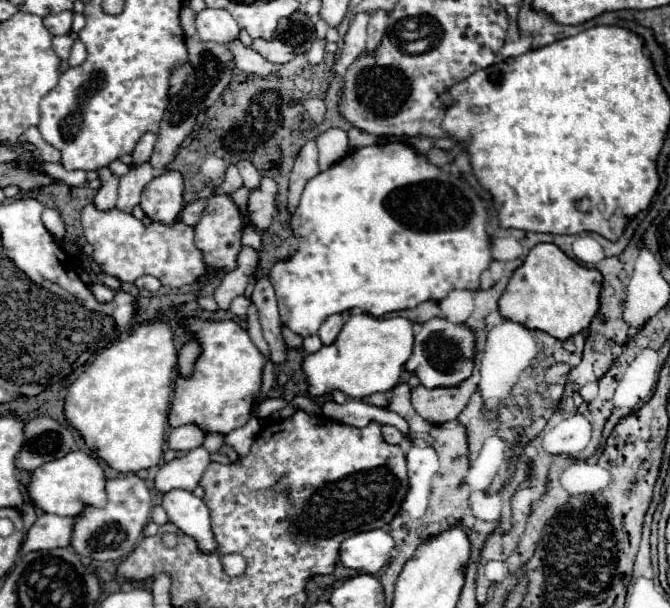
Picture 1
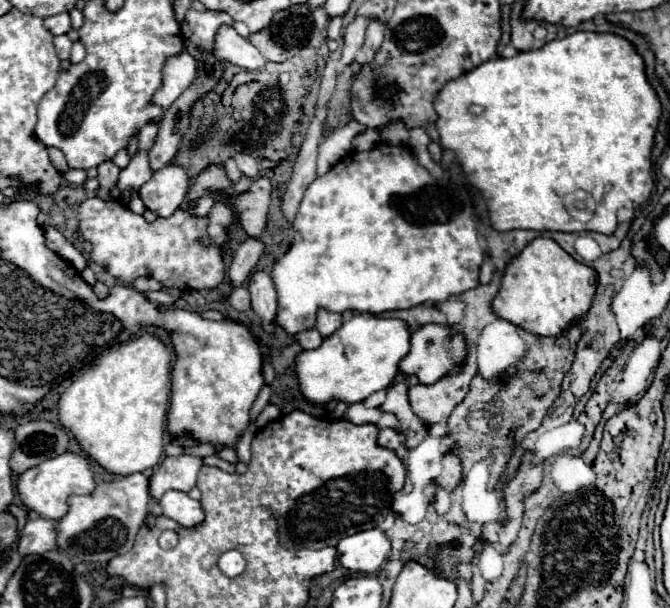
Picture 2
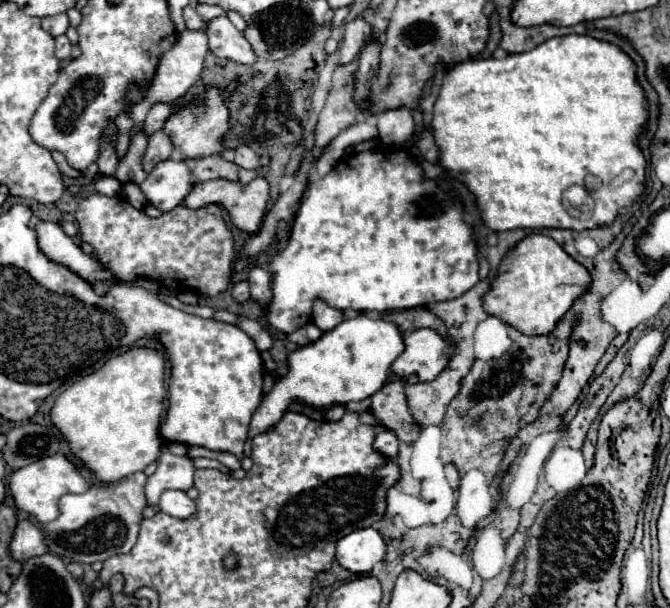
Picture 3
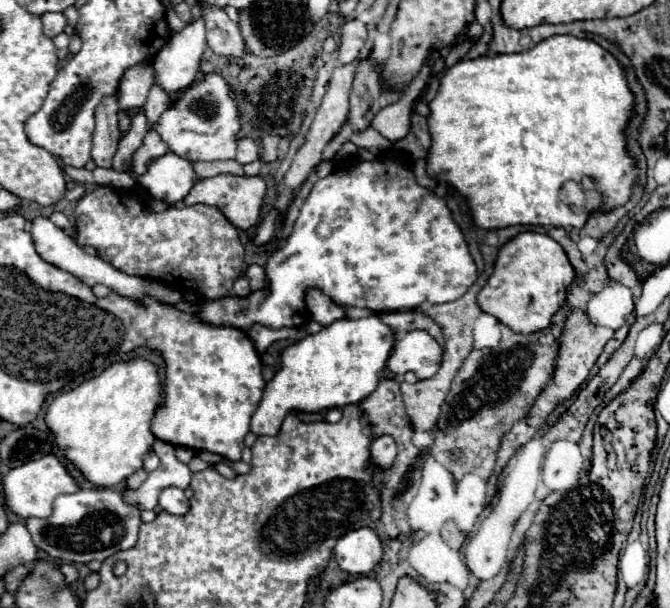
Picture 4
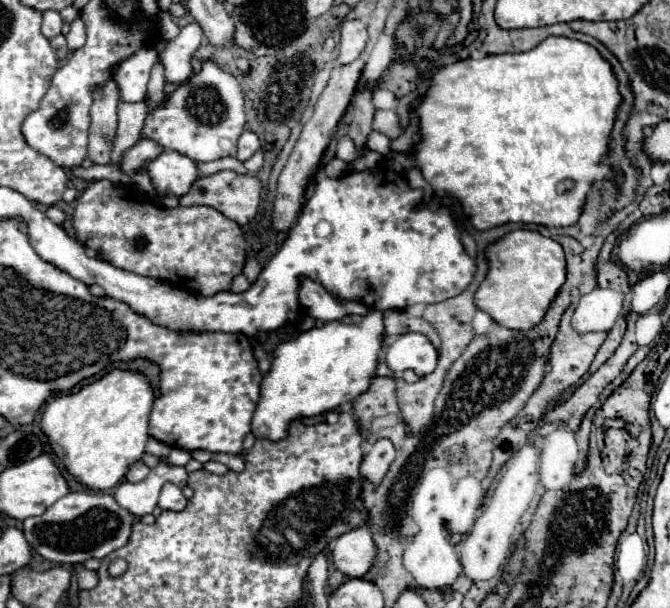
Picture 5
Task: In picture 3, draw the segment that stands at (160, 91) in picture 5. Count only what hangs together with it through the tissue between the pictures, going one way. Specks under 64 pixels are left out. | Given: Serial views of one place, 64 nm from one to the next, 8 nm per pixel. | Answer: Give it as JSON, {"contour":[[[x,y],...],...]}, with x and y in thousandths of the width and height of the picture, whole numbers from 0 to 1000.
{"contour":[[[227,171],[224,184],[215,197],[215,217],[230,220],[233,214],[239,214],[245,207],[251,191],[254,191],[254,171]]]}

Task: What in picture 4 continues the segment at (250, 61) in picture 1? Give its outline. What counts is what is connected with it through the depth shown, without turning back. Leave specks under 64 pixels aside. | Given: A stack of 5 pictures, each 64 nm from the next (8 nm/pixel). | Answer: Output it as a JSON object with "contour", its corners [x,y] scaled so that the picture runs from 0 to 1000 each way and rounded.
{"contour":[[[299,3],[299,16],[301,16],[304,39],[307,39],[310,76],[322,89],[334,89],[334,92],[358,92],[358,89],[364,89],[367,79],[364,79],[358,49],[355,49],[352,36],[346,36],[337,26],[334,13],[322,13],[322,7]]]}

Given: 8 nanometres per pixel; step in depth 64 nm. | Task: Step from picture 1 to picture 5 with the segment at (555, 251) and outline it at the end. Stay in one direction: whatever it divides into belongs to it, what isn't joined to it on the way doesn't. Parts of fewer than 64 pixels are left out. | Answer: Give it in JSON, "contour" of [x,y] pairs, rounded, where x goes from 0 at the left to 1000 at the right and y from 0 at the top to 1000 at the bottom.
{"contour":[[[764,378],[752,391],[725,405],[728,451],[710,477],[707,500],[728,513],[734,526],[752,539],[791,543],[815,516],[833,474],[845,461],[845,428],[839,405],[794,378]]]}

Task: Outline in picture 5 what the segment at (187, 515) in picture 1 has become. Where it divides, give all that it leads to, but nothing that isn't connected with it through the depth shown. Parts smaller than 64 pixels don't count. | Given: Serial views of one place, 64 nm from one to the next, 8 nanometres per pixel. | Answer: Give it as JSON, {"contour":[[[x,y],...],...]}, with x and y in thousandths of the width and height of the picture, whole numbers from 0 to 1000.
{"contour":[[[245,796],[239,819],[236,819],[236,832],[242,839],[275,839],[278,832],[278,819],[272,813],[272,806],[263,796]]]}

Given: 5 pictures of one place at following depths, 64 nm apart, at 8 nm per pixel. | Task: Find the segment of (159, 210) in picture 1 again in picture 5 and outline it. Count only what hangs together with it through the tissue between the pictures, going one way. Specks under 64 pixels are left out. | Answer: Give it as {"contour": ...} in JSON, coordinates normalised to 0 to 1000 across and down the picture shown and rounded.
{"contour":[[[245,247],[221,270],[221,286],[236,319],[269,326],[296,293],[296,270],[263,247]]]}

